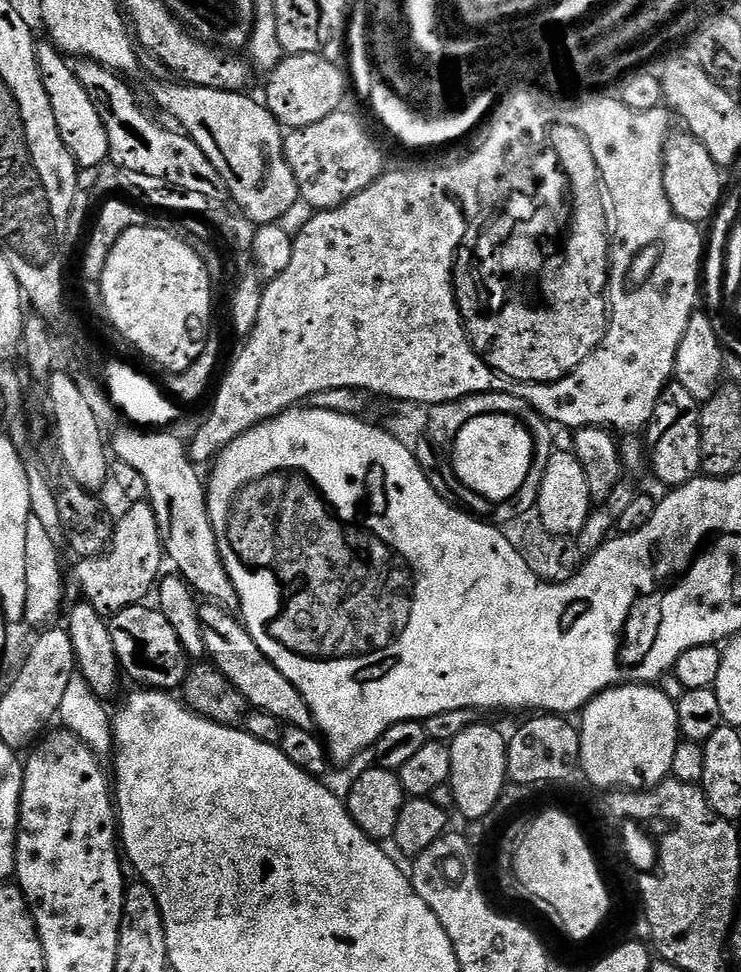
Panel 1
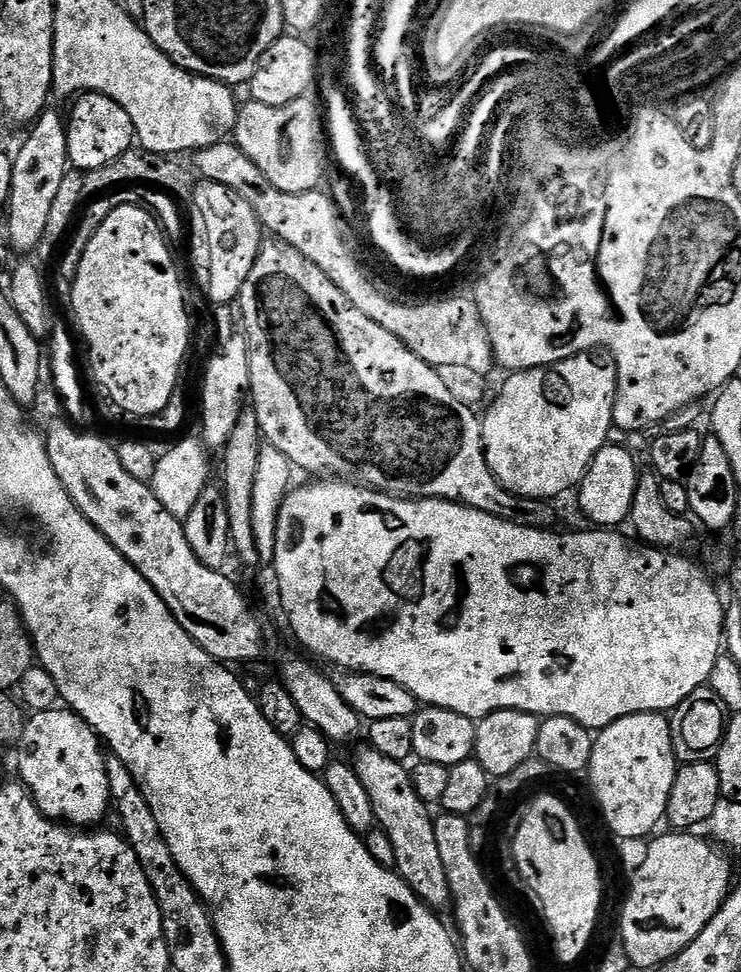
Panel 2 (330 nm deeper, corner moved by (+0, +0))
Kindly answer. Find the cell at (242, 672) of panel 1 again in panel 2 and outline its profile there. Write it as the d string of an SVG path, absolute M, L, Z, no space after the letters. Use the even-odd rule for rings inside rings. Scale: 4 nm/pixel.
M367 742L361 744L361 748L350 757L350 763L358 778L362 778L362 786L366 786L366 794L370 794L370 803L374 806L377 825L394 846L395 871L408 883L410 890L414 890L414 894L422 903L433 910L441 910L440 908L444 907L447 909L452 903L450 878L446 878L446 866L442 866L442 854L438 851L438 842L434 838L432 825L434 816L433 813L428 813L431 812L429 805L424 804L422 798L418 798L418 794L414 794L412 773L401 761L386 758L386 754L378 754L378 750L374 750Z

